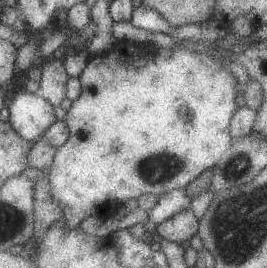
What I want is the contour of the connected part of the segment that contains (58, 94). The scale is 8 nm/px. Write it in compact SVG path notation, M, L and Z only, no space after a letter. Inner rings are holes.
M50 57L43 65L44 77L39 95L47 98L55 107L60 107L65 102L65 98L67 98L67 82L71 77L63 61Z

